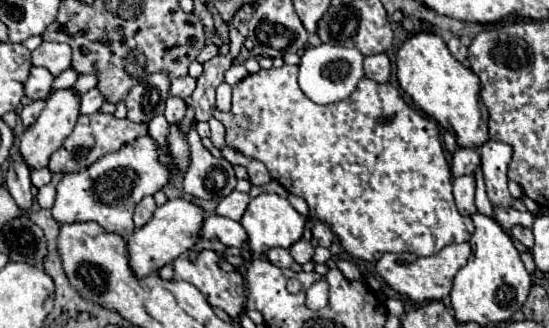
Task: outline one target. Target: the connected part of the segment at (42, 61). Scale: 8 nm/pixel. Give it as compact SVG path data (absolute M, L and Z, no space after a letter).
M41 43L33 53L33 65L49 69L55 77L71 67L71 47L67 43Z

